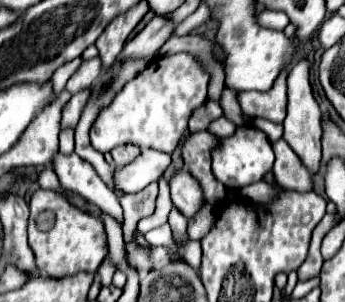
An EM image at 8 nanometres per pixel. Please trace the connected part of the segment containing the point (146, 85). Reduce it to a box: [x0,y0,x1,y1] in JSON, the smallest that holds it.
[90,53,208,153]

